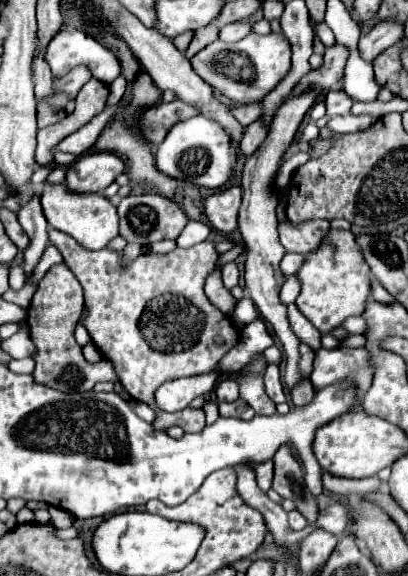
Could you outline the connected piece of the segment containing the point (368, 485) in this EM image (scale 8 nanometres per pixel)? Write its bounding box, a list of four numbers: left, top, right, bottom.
[321,473,381,495]

